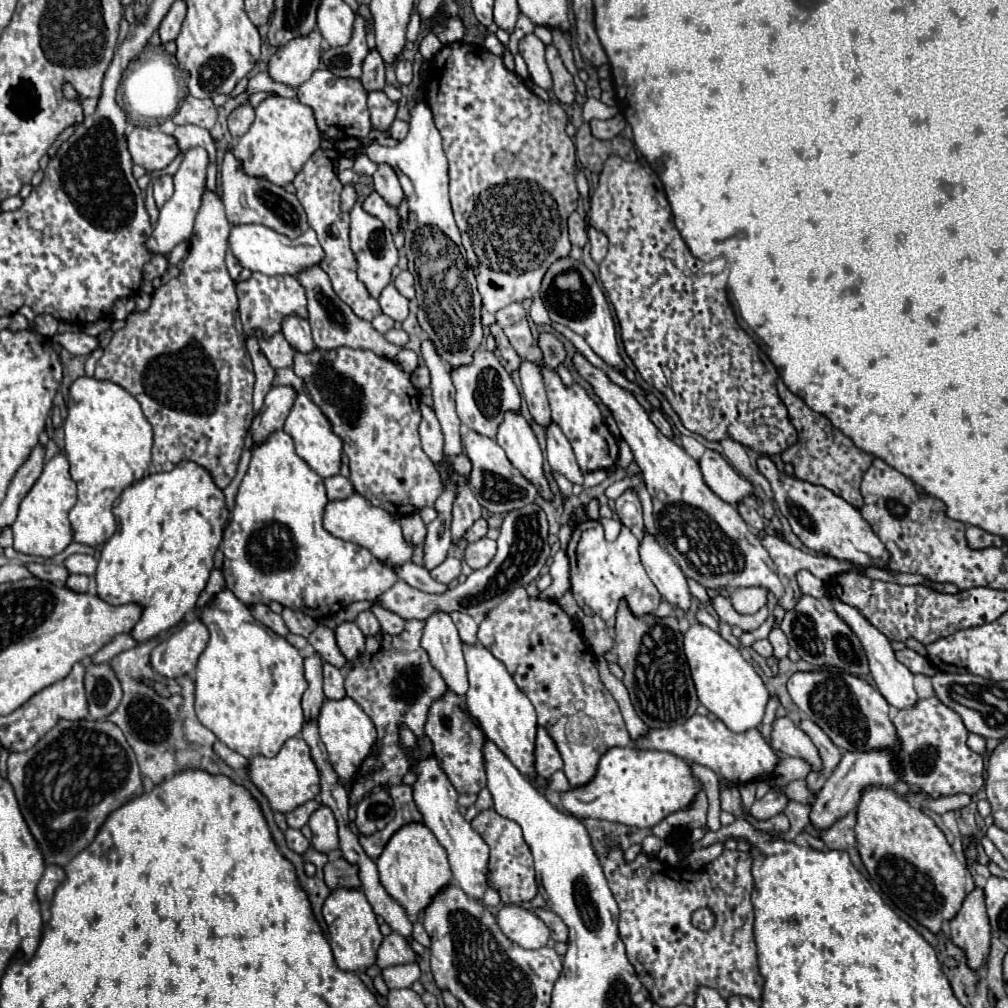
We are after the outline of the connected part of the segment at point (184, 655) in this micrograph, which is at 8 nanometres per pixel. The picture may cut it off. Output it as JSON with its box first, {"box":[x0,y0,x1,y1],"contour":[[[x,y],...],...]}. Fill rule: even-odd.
{"box":[151,619,207,679],"contour":[[[193,619],[151,651],[151,667],[165,679],[191,675],[207,641],[207,627],[199,619]]]}

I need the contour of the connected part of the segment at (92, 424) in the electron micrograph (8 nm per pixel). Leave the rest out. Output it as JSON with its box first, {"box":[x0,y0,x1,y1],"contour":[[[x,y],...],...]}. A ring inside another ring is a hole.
{"box":[63,377,153,547],"contour":[[[91,377],[77,379],[69,389],[69,415],[63,423],[65,429],[65,455],[69,459],[69,473],[71,479],[77,483],[77,503],[69,513],[71,529],[73,529],[73,541],[97,547],[105,543],[117,529],[115,517],[113,517],[113,503],[119,497],[119,493],[133,485],[135,481],[145,477],[145,471],[151,461],[151,445],[153,445],[153,429],[149,421],[145,419],[139,403],[135,397],[131,397],[123,387],[111,383],[111,381],[97,381]]]}

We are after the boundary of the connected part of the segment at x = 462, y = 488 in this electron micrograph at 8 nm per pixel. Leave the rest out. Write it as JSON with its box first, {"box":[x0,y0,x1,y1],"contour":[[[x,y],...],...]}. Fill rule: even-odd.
{"box":[451,473,483,543],"contour":[[[451,473],[451,479],[457,483],[457,499],[455,499],[455,505],[453,505],[451,535],[453,535],[453,543],[459,543],[465,535],[465,531],[471,529],[471,525],[481,517],[483,507],[479,505],[475,495],[469,491],[463,477]]]}

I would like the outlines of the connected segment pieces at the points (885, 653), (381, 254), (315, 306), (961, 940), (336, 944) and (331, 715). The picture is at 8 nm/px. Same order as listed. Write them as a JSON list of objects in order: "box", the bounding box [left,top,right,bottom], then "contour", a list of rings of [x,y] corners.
[{"box":[831,595,919,709],"contour":[[[831,595],[831,605],[833,605],[835,613],[837,613],[837,615],[853,629],[853,633],[859,637],[859,641],[861,641],[861,645],[863,645],[863,649],[865,649],[865,653],[867,653],[867,659],[869,659],[869,667],[871,667],[873,681],[875,681],[879,693],[887,699],[887,703],[893,705],[895,709],[909,709],[909,707],[913,707],[913,705],[919,701],[919,697],[917,697],[917,693],[915,693],[915,689],[913,689],[913,673],[911,673],[905,665],[901,665],[901,663],[895,659],[895,651],[893,651],[891,643],[889,643],[889,639],[883,637],[883,633],[879,633],[857,609],[851,609],[851,607],[845,605],[843,601],[839,601],[839,597]]]},{"box":[351,175,397,297],"contour":[[[359,175],[359,179],[355,181],[355,193],[357,193],[357,201],[351,209],[351,249],[357,257],[357,263],[359,263],[359,279],[365,283],[367,291],[373,295],[373,297],[379,297],[379,293],[383,291],[383,287],[389,285],[391,281],[391,269],[397,265],[397,247],[393,245],[393,239],[391,239],[391,231],[385,229],[385,225],[369,215],[365,209],[363,209],[363,201],[371,195],[373,191],[373,179],[367,177],[367,175]]]},{"box":[295,265,401,359],"contour":[[[317,265],[315,267],[307,267],[307,269],[299,271],[295,277],[303,285],[303,289],[305,289],[305,295],[307,295],[307,313],[309,313],[307,321],[311,325],[313,343],[319,349],[337,349],[337,347],[345,345],[345,347],[355,347],[355,349],[369,349],[375,355],[383,355],[387,359],[395,359],[395,355],[401,351],[401,347],[389,343],[379,331],[375,331],[371,327],[369,321],[359,319],[353,313],[353,309],[337,297],[337,293],[331,287],[331,281],[329,281],[327,273],[321,267],[317,267]]]},{"box":[951,889,991,971],"contour":[[[975,889],[967,895],[963,907],[951,921],[951,941],[967,955],[967,967],[979,971],[991,947],[991,933],[989,921],[983,905],[983,891]]]},{"box":[323,889,383,971],"contour":[[[333,889],[323,903],[323,919],[329,927],[329,945],[333,949],[333,957],[339,969],[357,971],[375,963],[375,955],[383,935],[379,931],[375,913],[361,889]]]},{"box":[317,697,375,787],"contour":[[[343,697],[337,701],[325,699],[321,713],[317,717],[317,725],[319,725],[319,735],[327,747],[329,761],[331,761],[335,773],[339,775],[339,779],[343,781],[345,787],[351,785],[351,777],[355,777],[355,773],[359,773],[359,761],[363,761],[363,757],[369,757],[371,749],[375,745],[373,721],[363,713],[363,709],[351,697]]]}]

